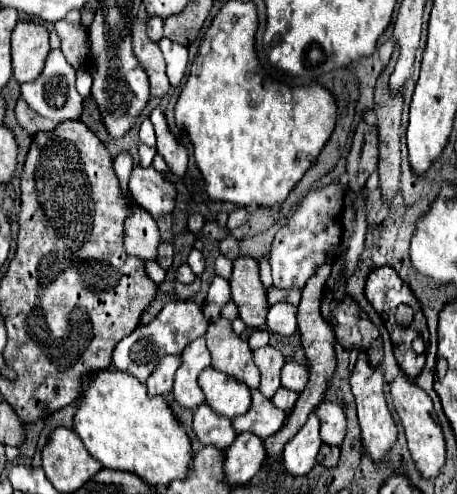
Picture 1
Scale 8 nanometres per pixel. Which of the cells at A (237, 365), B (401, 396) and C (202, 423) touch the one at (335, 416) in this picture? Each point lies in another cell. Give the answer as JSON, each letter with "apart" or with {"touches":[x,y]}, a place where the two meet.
{"A":"apart","B":"apart","C":"apart"}

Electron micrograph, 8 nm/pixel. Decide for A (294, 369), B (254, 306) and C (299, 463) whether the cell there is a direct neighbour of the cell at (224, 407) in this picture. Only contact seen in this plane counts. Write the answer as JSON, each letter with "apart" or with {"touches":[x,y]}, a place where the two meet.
{"A":"apart","B":"apart","C":"apart"}

